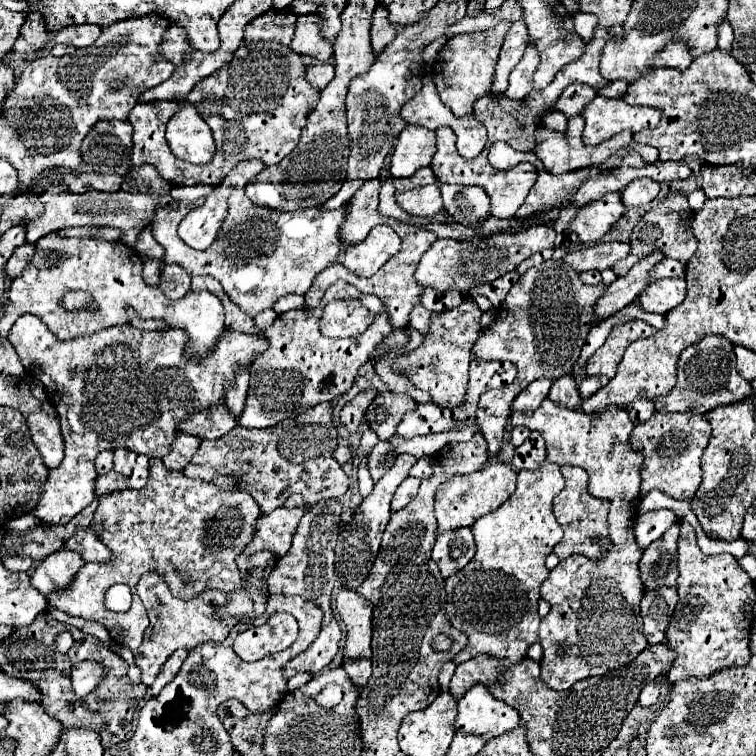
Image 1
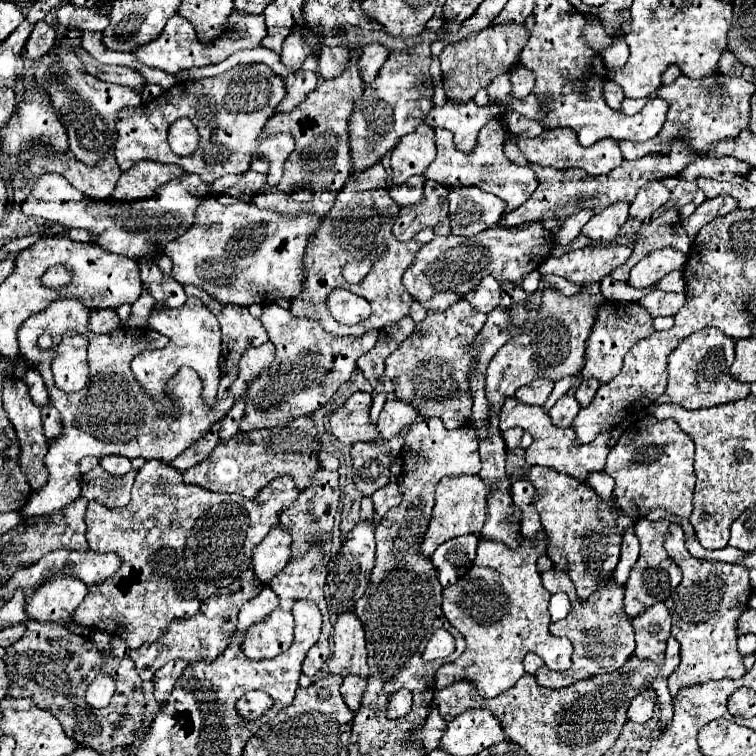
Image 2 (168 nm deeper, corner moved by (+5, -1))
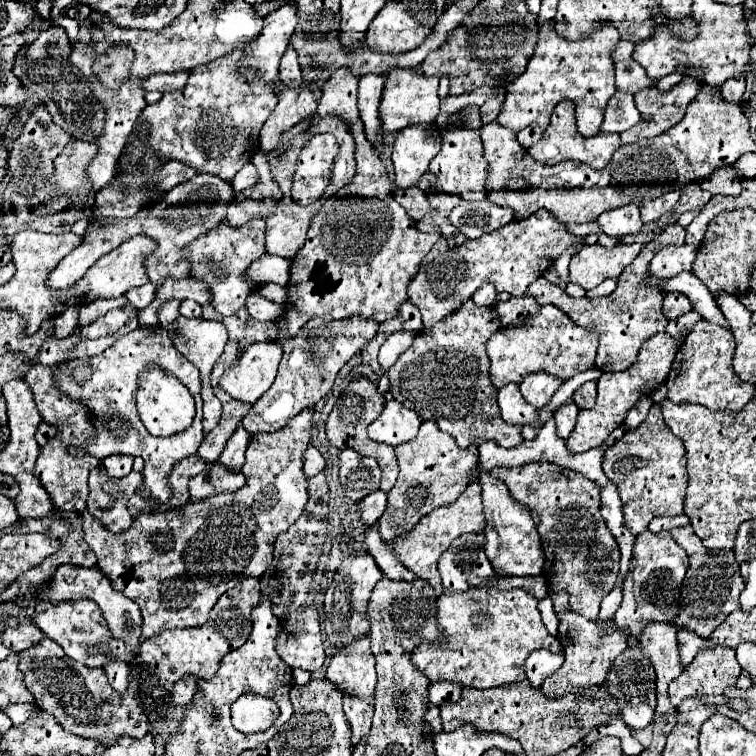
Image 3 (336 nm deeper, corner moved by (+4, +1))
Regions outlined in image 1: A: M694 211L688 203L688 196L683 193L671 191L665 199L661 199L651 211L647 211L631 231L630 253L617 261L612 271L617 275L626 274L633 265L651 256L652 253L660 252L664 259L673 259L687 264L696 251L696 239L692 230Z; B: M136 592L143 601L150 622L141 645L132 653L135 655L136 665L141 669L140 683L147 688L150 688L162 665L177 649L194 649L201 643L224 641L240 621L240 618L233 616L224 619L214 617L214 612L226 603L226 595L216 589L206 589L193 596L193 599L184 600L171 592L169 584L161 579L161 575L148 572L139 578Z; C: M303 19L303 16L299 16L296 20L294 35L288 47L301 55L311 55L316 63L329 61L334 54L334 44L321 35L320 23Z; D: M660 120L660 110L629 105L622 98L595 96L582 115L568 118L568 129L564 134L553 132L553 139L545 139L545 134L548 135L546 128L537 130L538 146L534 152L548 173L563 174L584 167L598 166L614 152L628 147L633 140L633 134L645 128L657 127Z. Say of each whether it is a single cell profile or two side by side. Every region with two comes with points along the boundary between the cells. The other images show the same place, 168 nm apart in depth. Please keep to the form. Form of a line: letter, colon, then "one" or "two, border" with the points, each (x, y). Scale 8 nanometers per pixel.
A: one
B: one
C: one
D: two, border (582, 115), (583, 128), (580, 138), (587, 145), (596, 145), (623, 129), (634, 133)

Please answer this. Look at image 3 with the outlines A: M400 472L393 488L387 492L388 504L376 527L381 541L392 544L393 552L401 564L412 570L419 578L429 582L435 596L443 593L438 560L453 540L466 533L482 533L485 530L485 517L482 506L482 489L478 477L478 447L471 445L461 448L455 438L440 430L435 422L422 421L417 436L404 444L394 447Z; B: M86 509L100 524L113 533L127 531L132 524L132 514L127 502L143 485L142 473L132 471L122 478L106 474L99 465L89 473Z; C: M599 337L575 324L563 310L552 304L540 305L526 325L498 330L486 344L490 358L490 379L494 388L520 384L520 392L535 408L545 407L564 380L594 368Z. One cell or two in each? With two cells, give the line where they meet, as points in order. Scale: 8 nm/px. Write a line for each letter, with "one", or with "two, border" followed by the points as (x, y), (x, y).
A: two, border (476, 480), (473, 480), (452, 502), (437, 506), (412, 529), (391, 543)
B: one
C: two, border (563, 380), (544, 371), (536, 371), (529, 373), (519, 383)

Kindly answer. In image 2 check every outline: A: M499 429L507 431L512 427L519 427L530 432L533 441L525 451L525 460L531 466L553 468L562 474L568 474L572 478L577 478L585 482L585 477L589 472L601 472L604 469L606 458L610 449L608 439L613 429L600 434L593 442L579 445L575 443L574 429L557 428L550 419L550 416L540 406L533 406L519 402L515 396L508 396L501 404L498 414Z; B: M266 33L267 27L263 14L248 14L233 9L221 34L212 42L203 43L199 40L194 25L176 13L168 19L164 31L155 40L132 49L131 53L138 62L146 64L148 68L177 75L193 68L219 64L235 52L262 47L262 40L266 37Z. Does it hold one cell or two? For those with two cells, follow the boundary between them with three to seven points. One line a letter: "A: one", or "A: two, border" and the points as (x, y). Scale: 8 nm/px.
A: one
B: one

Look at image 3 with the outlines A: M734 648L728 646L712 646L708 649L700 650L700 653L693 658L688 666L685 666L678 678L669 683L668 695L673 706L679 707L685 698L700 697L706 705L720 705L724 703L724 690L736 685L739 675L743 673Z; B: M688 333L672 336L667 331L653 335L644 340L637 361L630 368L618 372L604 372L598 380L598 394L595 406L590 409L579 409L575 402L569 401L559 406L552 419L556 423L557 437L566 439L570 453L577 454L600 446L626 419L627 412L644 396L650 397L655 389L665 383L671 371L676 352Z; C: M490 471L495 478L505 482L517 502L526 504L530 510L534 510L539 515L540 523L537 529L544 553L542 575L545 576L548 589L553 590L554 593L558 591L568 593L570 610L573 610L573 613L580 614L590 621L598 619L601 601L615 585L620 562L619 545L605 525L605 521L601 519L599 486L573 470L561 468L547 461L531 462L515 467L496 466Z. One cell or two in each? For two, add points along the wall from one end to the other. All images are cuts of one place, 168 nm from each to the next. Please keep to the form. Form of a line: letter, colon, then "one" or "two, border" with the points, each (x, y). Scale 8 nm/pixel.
A: one
B: two, border (580, 409), (574, 426), (566, 438)
C: one

